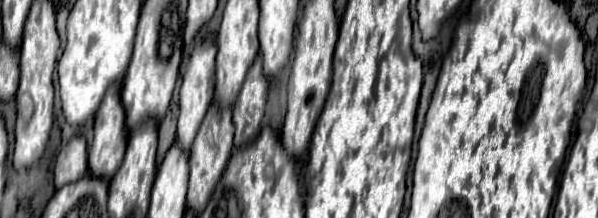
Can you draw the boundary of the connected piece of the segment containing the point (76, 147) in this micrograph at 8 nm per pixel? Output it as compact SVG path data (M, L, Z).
M83 136L73 138L55 160L55 188L77 182L87 174L87 142Z

